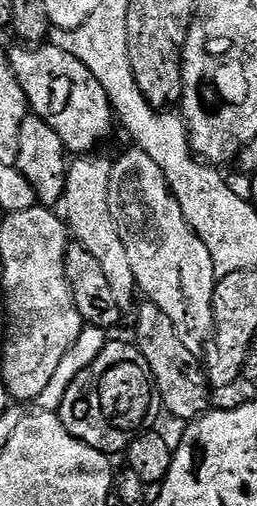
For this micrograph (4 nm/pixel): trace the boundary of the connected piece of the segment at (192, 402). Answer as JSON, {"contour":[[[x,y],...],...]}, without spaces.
{"contour":[[[147,299],[136,306],[137,313],[137,349],[147,359],[147,367],[151,367],[151,375],[157,384],[157,396],[160,404],[173,417],[184,423],[192,423],[210,412],[209,392],[211,386],[203,365],[200,365],[198,354],[187,351],[187,347],[179,339],[171,319],[155,303]]]}

